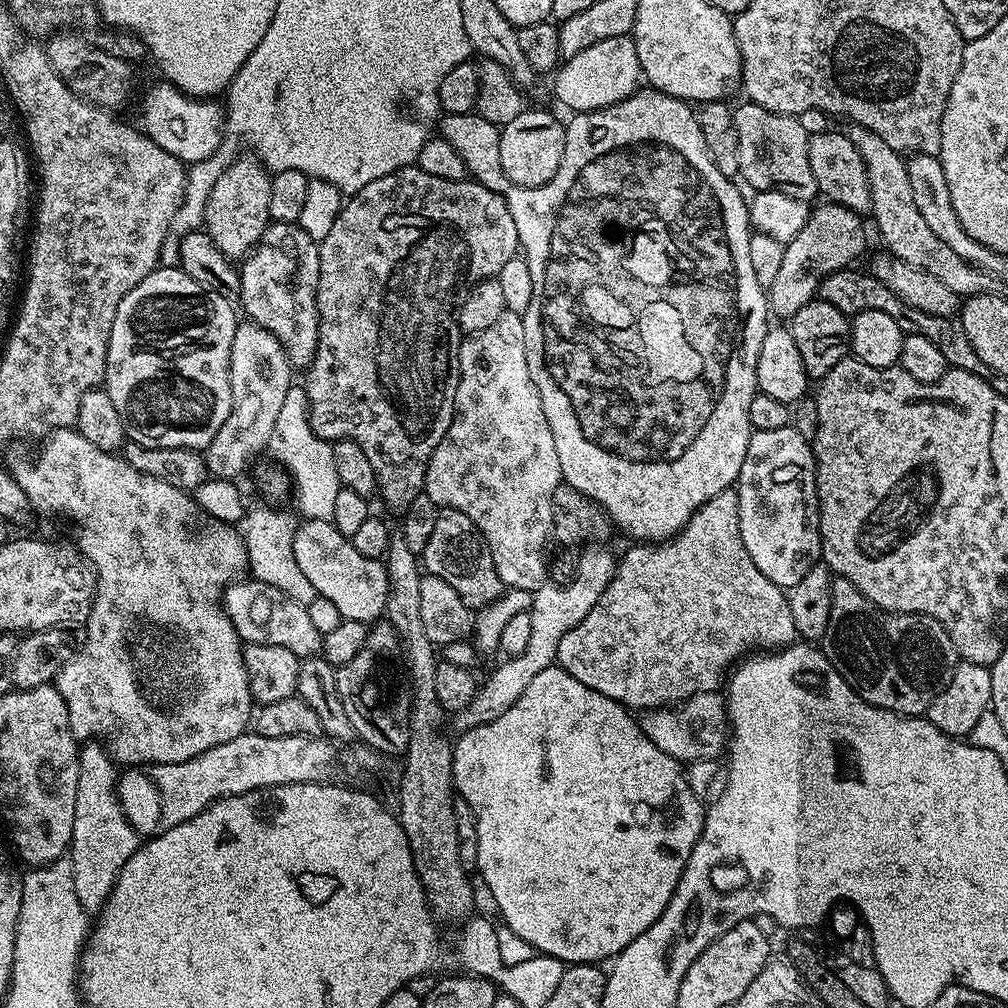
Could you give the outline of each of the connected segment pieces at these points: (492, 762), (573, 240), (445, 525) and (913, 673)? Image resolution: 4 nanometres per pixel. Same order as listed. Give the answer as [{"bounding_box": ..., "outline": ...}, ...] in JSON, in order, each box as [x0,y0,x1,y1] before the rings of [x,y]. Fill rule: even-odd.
[{"bounding_box":[452,666,705,965],"outline":[[[553,666],[542,670],[542,674],[537,674],[530,681],[530,686],[526,686],[526,691],[522,694],[522,698],[518,698],[518,702],[514,702],[514,706],[510,706],[510,710],[506,710],[506,714],[502,714],[502,718],[498,718],[494,722],[486,722],[477,728],[470,728],[459,733],[460,737],[454,740],[452,750],[452,783],[455,791],[458,793],[459,799],[464,800],[470,806],[470,810],[476,816],[476,829],[478,830],[478,858],[476,859],[475,871],[480,872],[480,876],[484,879],[484,884],[488,887],[488,892],[492,895],[492,900],[496,903],[496,908],[500,911],[503,923],[514,934],[518,934],[518,938],[522,938],[522,942],[530,942],[530,946],[541,956],[553,956],[559,960],[563,960],[565,965],[574,964],[596,964],[597,962],[611,961],[626,946],[630,946],[630,942],[634,942],[634,938],[638,938],[638,934],[645,932],[649,926],[660,917],[666,910],[666,906],[670,902],[670,898],[676,893],[678,882],[682,878],[682,870],[686,870],[686,862],[690,858],[690,854],[694,850],[694,846],[698,842],[698,838],[702,834],[702,826],[704,825],[705,805],[694,794],[694,790],[690,790],[688,778],[685,769],[682,767],[681,761],[675,760],[670,754],[666,754],[662,750],[658,750],[658,746],[654,746],[654,742],[650,742],[650,738],[646,738],[646,734],[640,729],[640,721],[629,709],[617,700],[606,698],[606,694],[598,694],[598,690],[590,690],[590,686],[582,686],[582,682],[578,682],[578,678],[574,678],[570,674],[566,674],[566,670],[559,666]]]},{"bounding_box":[504,86,770,542],"outline":[[[644,86],[627,97],[624,101],[596,112],[578,112],[567,121],[564,133],[566,146],[562,154],[562,166],[558,166],[558,174],[550,178],[548,184],[537,188],[525,188],[522,192],[508,192],[504,199],[510,210],[510,218],[514,218],[514,226],[518,226],[518,238],[524,261],[530,266],[530,282],[534,282],[534,294],[530,298],[530,306],[522,314],[526,330],[526,366],[530,366],[530,378],[534,378],[534,386],[538,386],[538,394],[542,398],[542,410],[546,410],[546,422],[550,422],[550,434],[554,434],[554,446],[558,449],[558,466],[563,483],[574,486],[586,498],[596,501],[606,513],[607,519],[616,524],[624,532],[629,532],[636,542],[663,542],[672,539],[685,522],[693,516],[714,494],[729,491],[735,485],[738,474],[742,470],[742,462],[746,458],[746,446],[750,446],[753,429],[750,426],[750,398],[758,391],[756,387],[756,367],[758,366],[758,349],[762,347],[762,338],[766,338],[770,327],[770,309],[766,290],[758,282],[758,277],[750,263],[750,221],[746,196],[732,185],[733,181],[714,162],[708,153],[706,138],[702,138],[702,130],[696,121],[696,112],[691,103],[668,96],[665,92],[657,92],[651,86]]]},{"bounding_box":[422,508,505,610],"outline":[[[442,508],[438,519],[434,522],[434,531],[430,533],[430,542],[426,542],[426,550],[422,557],[422,568],[427,575],[442,578],[466,602],[466,606],[479,610],[494,603],[505,591],[505,584],[498,578],[498,570],[494,566],[494,558],[482,538],[482,534],[462,514],[453,508]]]},{"bounding_box":[822,576,958,717],"outline":[[[836,576],[832,581],[830,622],[826,626],[822,651],[832,664],[832,669],[865,702],[896,712],[899,716],[923,717],[936,695],[950,682],[958,663],[956,647],[942,622],[917,612],[885,612],[841,576]]]}]

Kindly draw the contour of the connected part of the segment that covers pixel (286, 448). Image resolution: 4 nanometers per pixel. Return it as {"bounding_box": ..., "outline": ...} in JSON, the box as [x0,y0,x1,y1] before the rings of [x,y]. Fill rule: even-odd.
{"bounding_box":[275,386,340,520],"outline":[[[293,386],[290,390],[286,390],[286,399],[282,402],[282,410],[276,423],[275,448],[283,471],[290,477],[294,500],[296,496],[301,517],[309,520],[331,520],[334,514],[334,501],[337,500],[340,489],[340,479],[338,470],[334,470],[332,444],[314,434],[310,426],[308,399],[303,387]]]}

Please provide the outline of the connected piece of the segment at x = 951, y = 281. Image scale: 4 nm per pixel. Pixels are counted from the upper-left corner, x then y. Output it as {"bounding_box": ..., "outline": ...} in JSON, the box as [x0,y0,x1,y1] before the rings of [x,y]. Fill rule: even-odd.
{"bounding_box":[846,123,996,297],"outline":[[[849,123],[847,127],[846,134],[850,142],[854,142],[854,150],[862,154],[862,162],[866,166],[868,189],[872,199],[870,216],[873,216],[878,232],[887,246],[885,249],[908,265],[934,275],[934,278],[945,283],[958,297],[993,293],[996,286],[995,277],[962,259],[930,229],[926,218],[918,214],[918,206],[914,206],[914,190],[910,190],[910,174],[905,157],[886,146],[886,142],[882,142],[882,138],[878,138],[870,130],[853,123]]]}

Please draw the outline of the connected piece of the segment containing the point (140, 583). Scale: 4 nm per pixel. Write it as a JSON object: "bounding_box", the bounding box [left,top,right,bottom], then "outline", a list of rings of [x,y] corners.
{"bounding_box":[10,427,254,766],"outline":[[[75,427],[57,428],[56,431],[47,433],[44,442],[40,453],[33,460],[28,456],[14,457],[12,464],[10,463],[10,471],[37,513],[53,512],[56,516],[65,516],[76,523],[75,543],[80,549],[80,555],[91,564],[96,574],[96,593],[88,623],[83,629],[84,640],[82,636],[78,651],[70,662],[66,662],[66,666],[54,681],[56,689],[66,702],[70,726],[77,741],[103,742],[117,761],[129,760],[129,765],[147,766],[186,762],[190,758],[198,758],[198,754],[206,754],[206,750],[214,750],[214,746],[222,746],[222,742],[230,742],[230,738],[244,735],[250,728],[254,701],[244,665],[241,636],[222,607],[225,588],[237,578],[243,577],[248,567],[248,551],[244,549],[243,535],[239,531],[235,532],[237,529],[233,525],[224,524],[222,521],[209,519],[206,524],[199,524],[196,521],[197,503],[185,489],[150,474],[142,474],[142,470],[134,470],[134,466],[130,466],[123,455],[98,450],[98,446],[86,442],[86,438],[82,438],[82,434],[76,431]]]}

